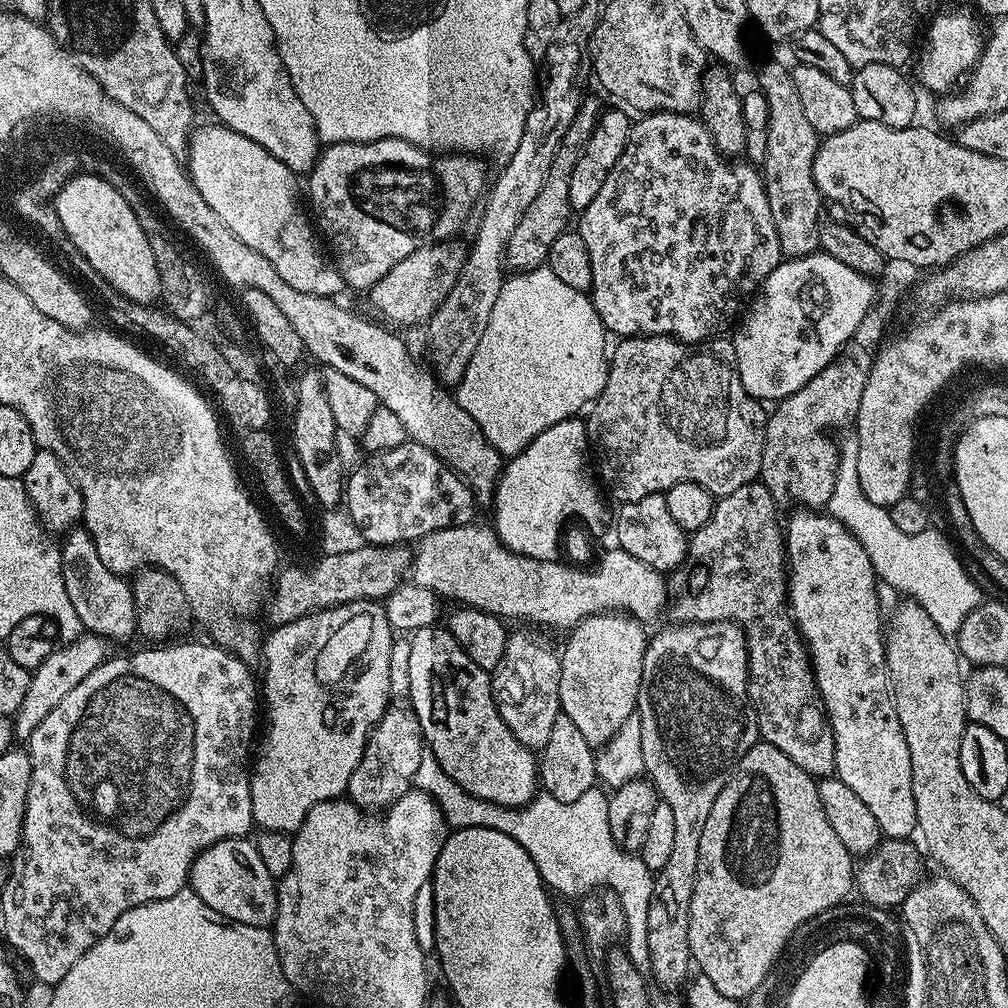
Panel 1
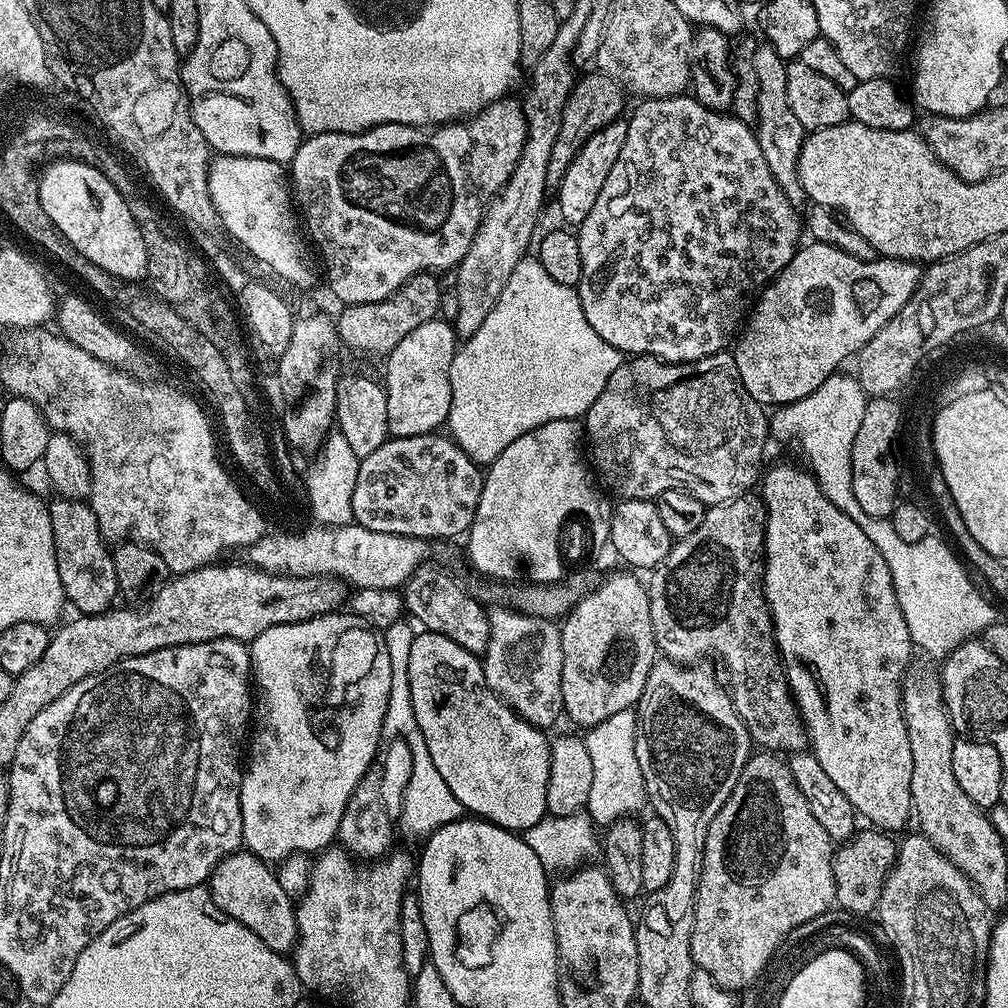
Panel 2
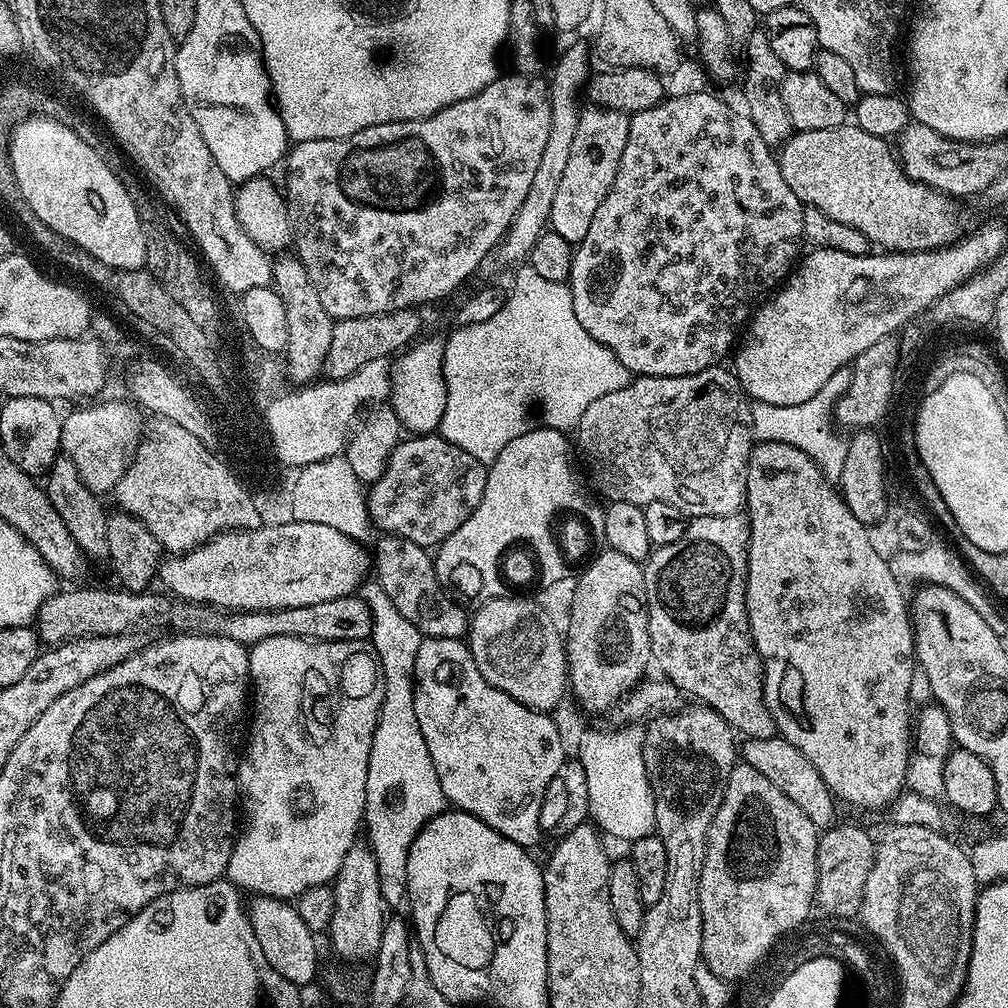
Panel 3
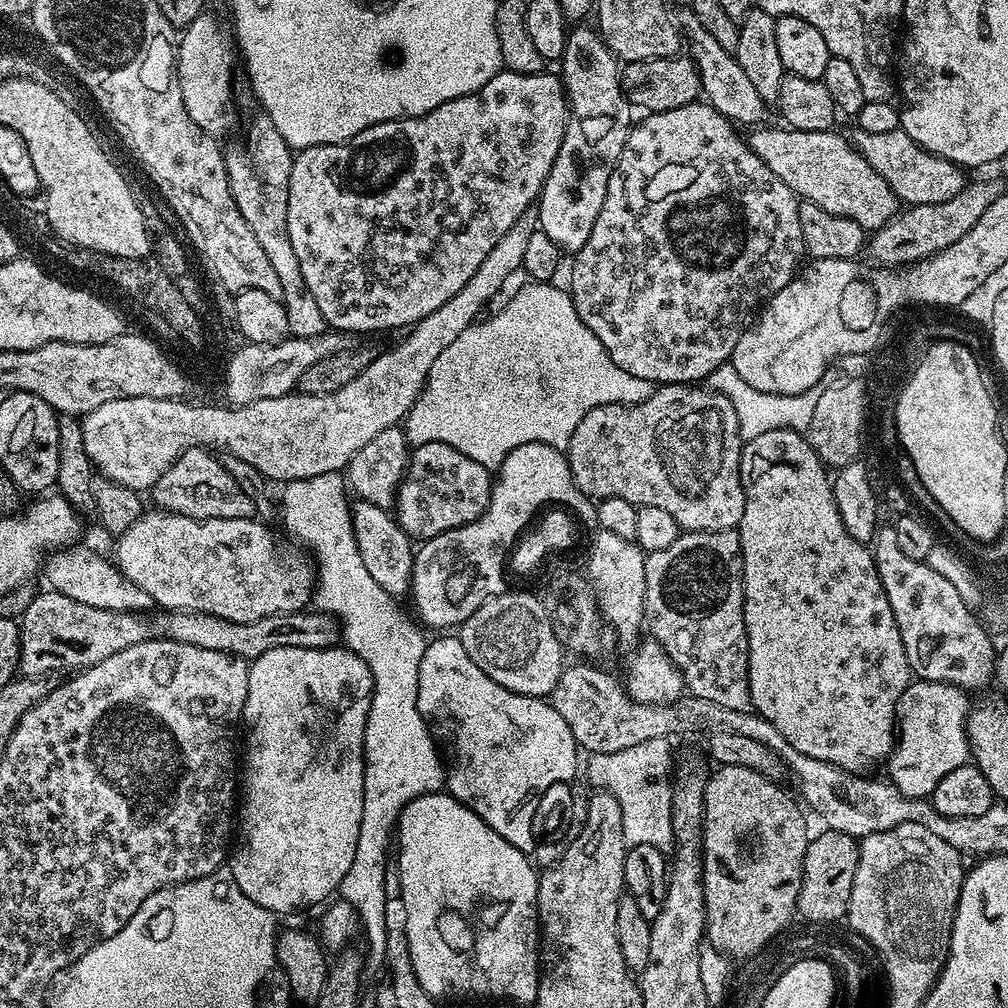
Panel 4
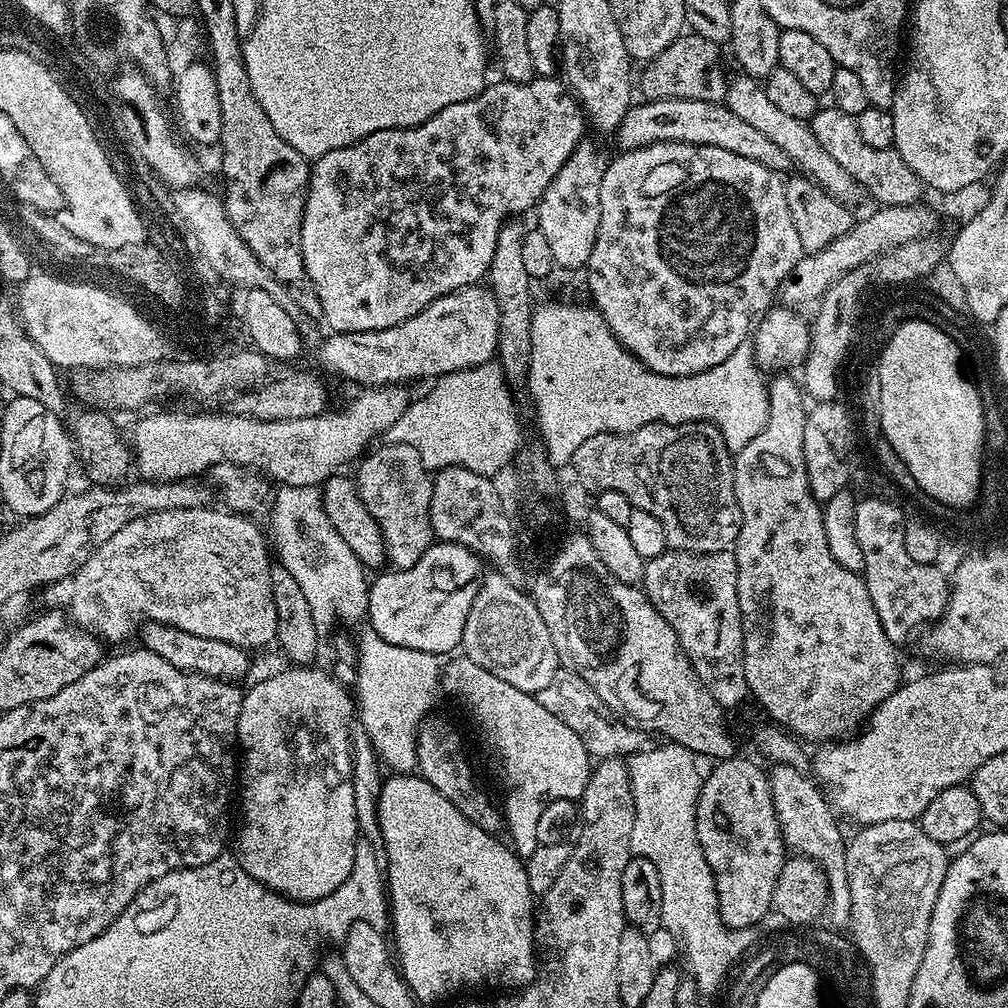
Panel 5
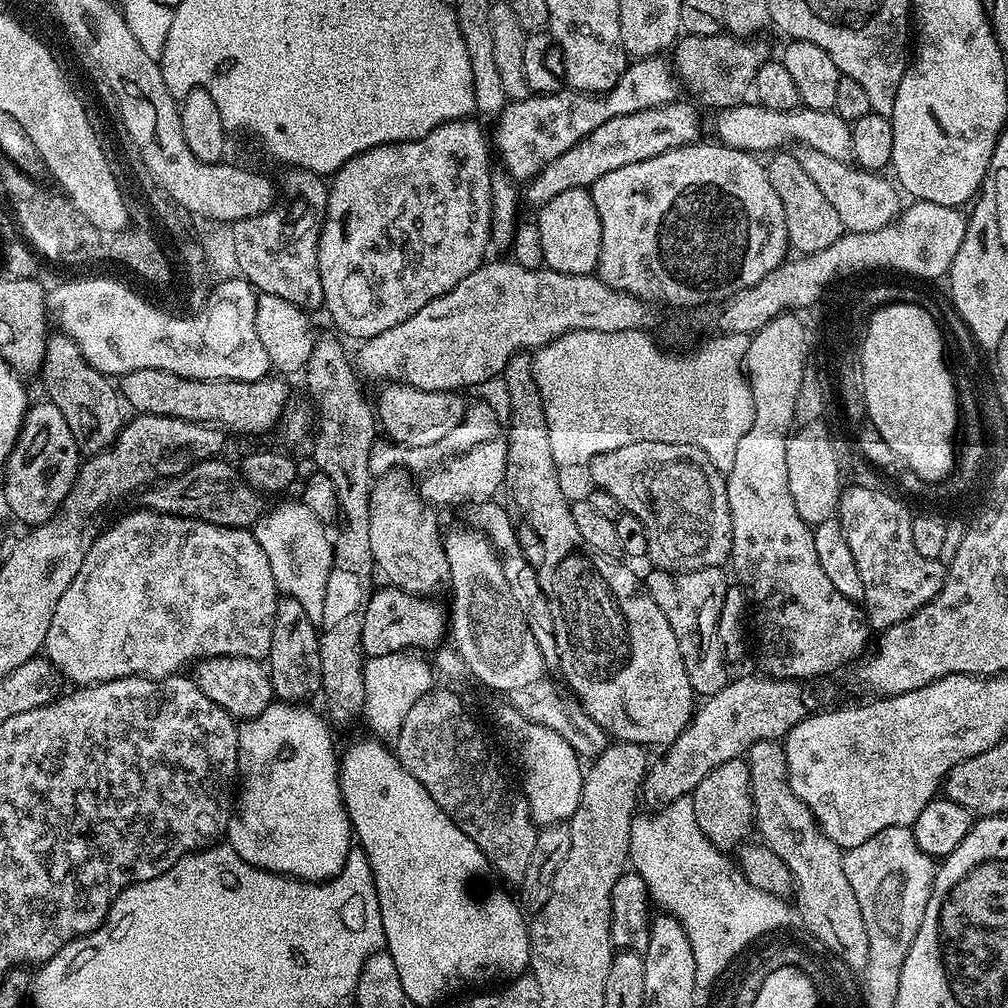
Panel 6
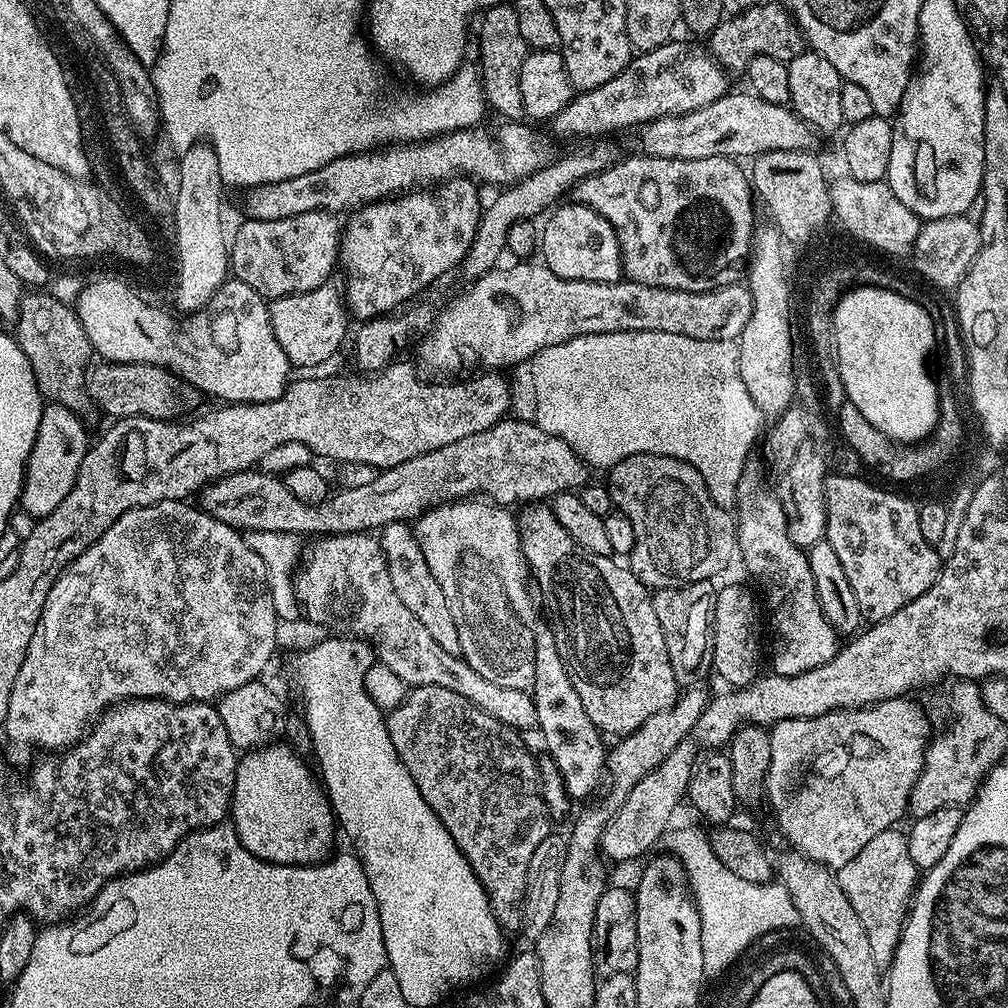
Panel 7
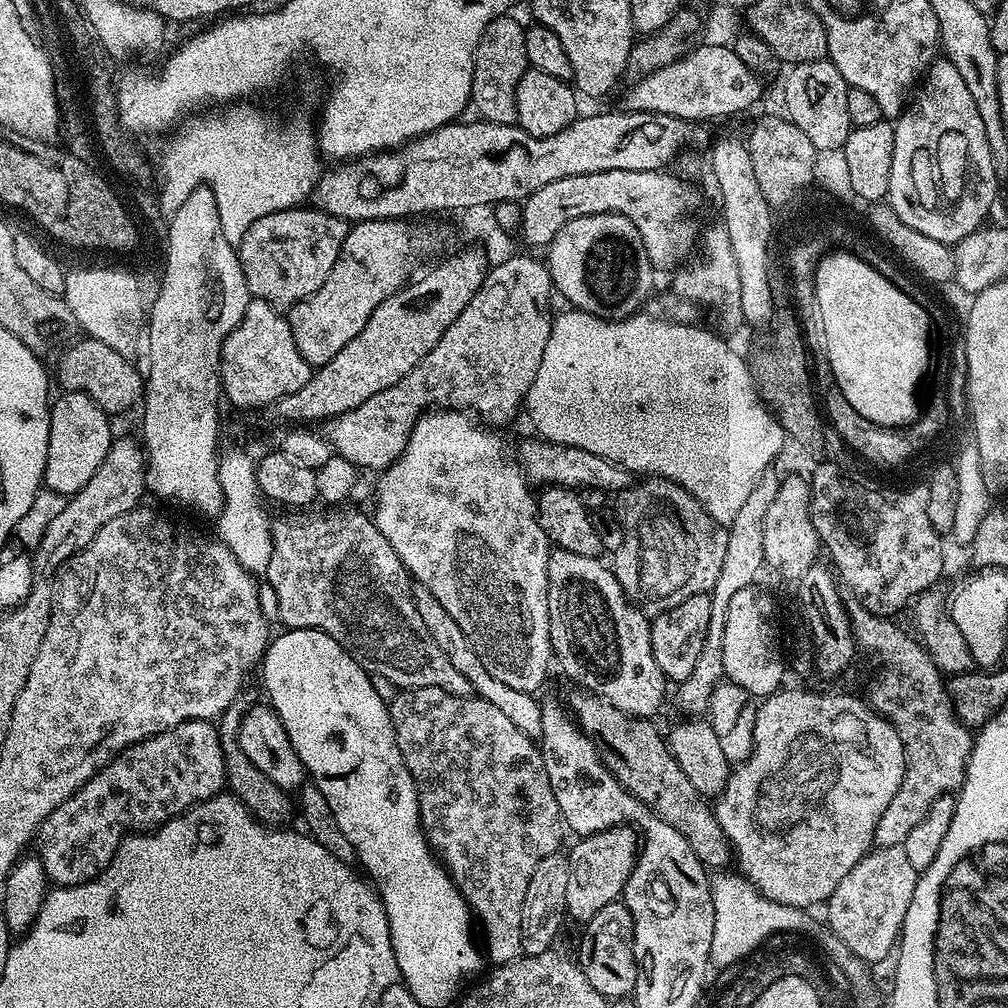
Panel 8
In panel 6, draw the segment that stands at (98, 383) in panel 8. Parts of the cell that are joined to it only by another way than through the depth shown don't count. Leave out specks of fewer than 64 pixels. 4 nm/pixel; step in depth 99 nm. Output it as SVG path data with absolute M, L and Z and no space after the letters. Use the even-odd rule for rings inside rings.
M134 370L119 377L118 392L133 413L169 416L186 422L214 424L221 430L245 432L254 436L277 427L290 403L288 388L280 380L265 378L254 382L241 380L191 380L166 370ZM129 404L129 405L128 405ZM229 428L229 429L228 429Z

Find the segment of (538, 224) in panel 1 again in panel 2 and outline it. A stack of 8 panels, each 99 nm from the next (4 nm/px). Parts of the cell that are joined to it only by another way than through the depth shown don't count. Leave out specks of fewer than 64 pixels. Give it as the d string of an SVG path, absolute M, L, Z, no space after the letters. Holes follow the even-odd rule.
M592 70L589 76L581 75L577 79L562 116L562 126L554 142L554 150L550 150L550 166L546 166L549 185L559 185L566 170L570 170L578 150L595 132L602 130L607 124L613 124L625 115L624 99L626 93L621 84L599 70Z

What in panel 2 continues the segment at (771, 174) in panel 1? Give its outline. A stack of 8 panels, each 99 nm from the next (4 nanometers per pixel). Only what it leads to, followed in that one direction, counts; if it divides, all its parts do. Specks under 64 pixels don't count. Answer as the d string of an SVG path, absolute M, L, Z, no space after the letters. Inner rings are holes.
M760 42L754 54L755 73L758 74L757 108L754 131L758 138L758 146L762 146L762 155L766 157L766 166L770 166L770 174L778 182L782 194L794 205L805 203L802 182L798 178L798 158L804 145L806 130L798 118L794 118L794 110L790 110L790 101L786 98L786 70L788 64L775 52L771 44Z

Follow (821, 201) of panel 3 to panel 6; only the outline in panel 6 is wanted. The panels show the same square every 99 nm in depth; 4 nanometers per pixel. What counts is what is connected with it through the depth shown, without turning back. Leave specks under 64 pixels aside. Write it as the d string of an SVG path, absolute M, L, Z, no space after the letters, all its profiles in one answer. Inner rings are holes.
M673 102L663 104L650 110L638 110L638 114L626 114L622 118L610 118L610 122L602 122L598 130L586 134L566 154L558 154L554 162L550 162L533 180L527 181L522 196L525 201L542 206L550 202L550 198L558 198L562 190L588 188L602 174L610 174L610 170L618 170L622 166L630 166L630 162L646 162L646 158L658 158L658 154L666 154L671 148L684 148L688 144L697 143L700 136L700 116L688 104Z

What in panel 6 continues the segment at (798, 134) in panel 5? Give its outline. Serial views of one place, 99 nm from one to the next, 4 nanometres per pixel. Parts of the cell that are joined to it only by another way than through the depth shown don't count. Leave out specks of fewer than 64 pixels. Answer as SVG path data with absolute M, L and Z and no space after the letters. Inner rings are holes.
M801 147L795 153L798 162L802 162L802 170L817 183L818 190L829 199L830 206L838 213L844 228L850 232L869 233L870 230L881 229L892 223L902 211L901 193L889 180L879 173L867 172L845 160L829 158L813 148Z

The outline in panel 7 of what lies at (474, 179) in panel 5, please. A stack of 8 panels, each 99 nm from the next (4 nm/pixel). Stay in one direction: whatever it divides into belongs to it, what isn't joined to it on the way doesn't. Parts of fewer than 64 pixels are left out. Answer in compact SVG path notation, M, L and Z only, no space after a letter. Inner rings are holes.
M673 38L654 50L633 55L625 68L614 78L610 78L610 82L602 82L602 86L589 92L577 91L571 102L561 108L557 116L551 117L550 125L552 124L553 134L604 138L607 132L620 132L623 128L632 127L635 129L663 116L681 116L690 110L710 106L710 102L718 102L718 98L722 98L730 90L730 84L728 84L730 76L712 57L711 52L703 47L700 48L688 48L686 41ZM453 178L431 190L413 190L395 198L366 204L347 217L340 238L338 264L342 272L344 268L345 274L349 276L346 307L355 319L357 316L357 321L384 318L403 309L417 299L415 296L419 292L426 291L447 272L452 272L455 268L457 271L463 265L480 225L482 203L480 204L480 196L475 187L477 185L471 179Z

